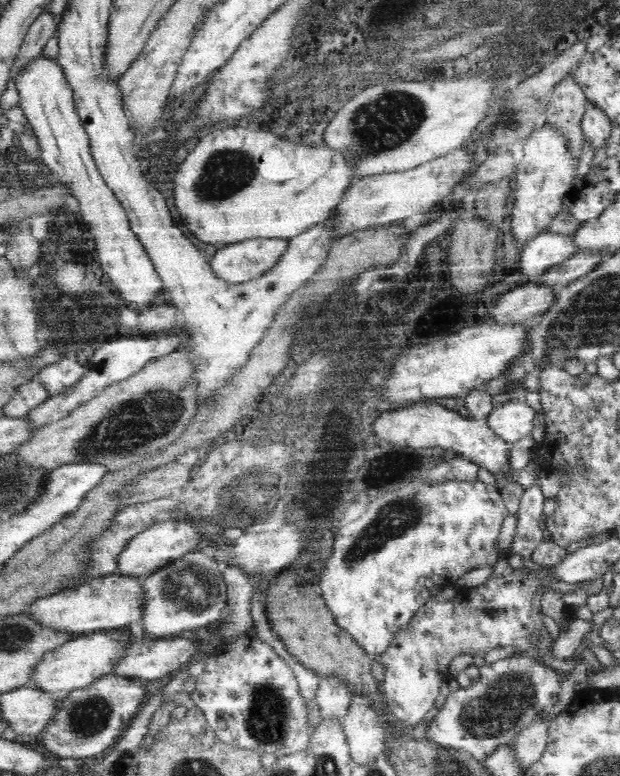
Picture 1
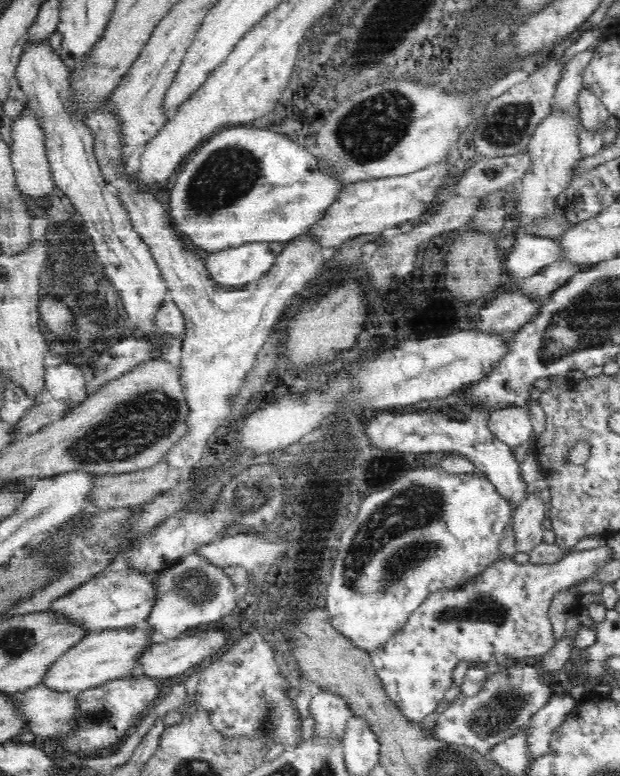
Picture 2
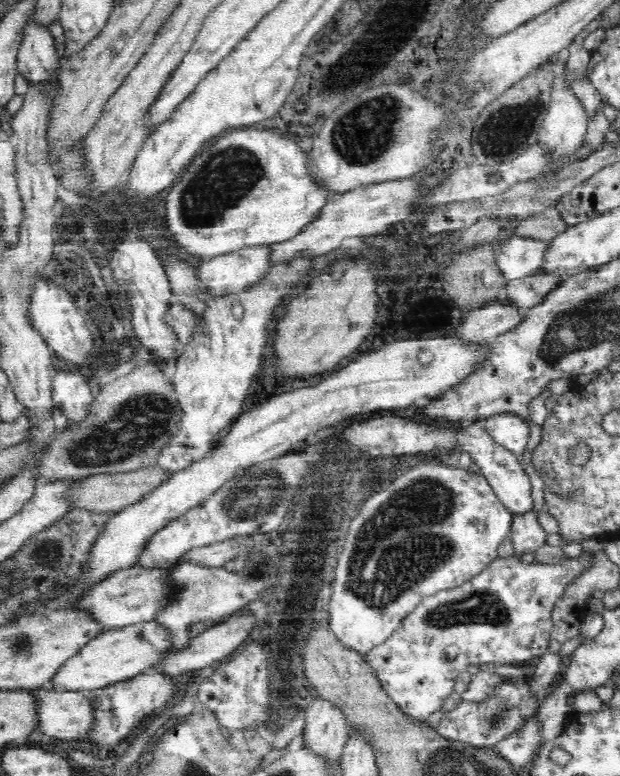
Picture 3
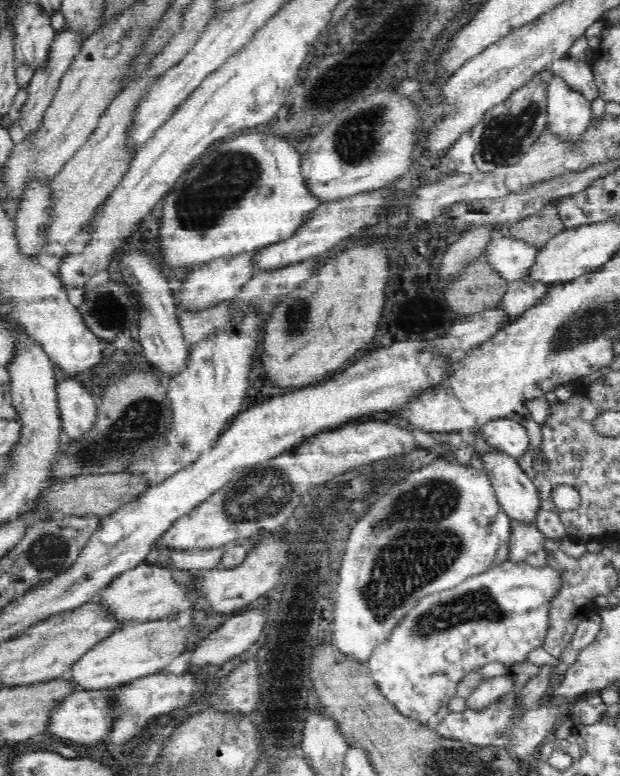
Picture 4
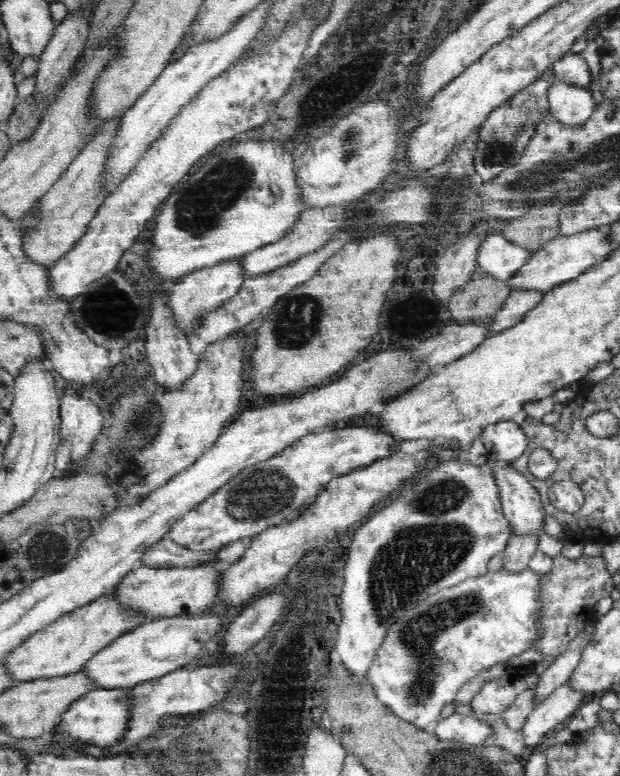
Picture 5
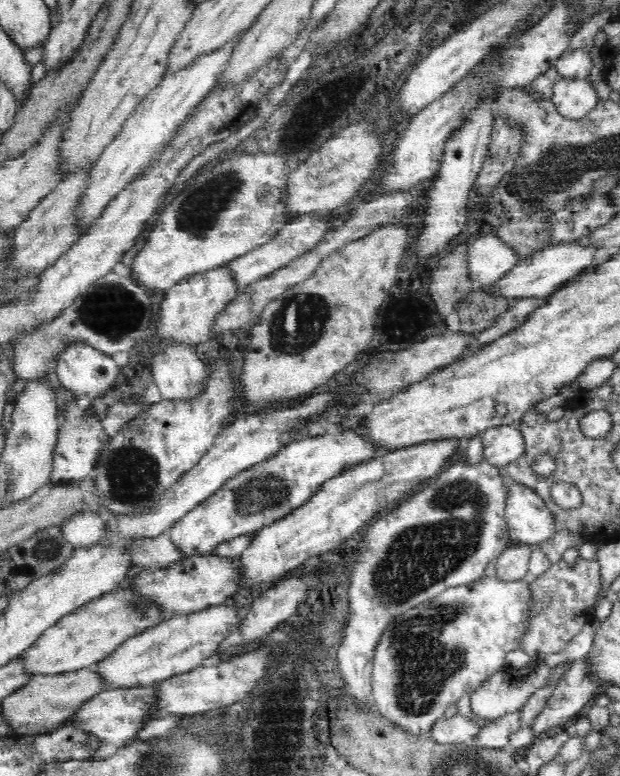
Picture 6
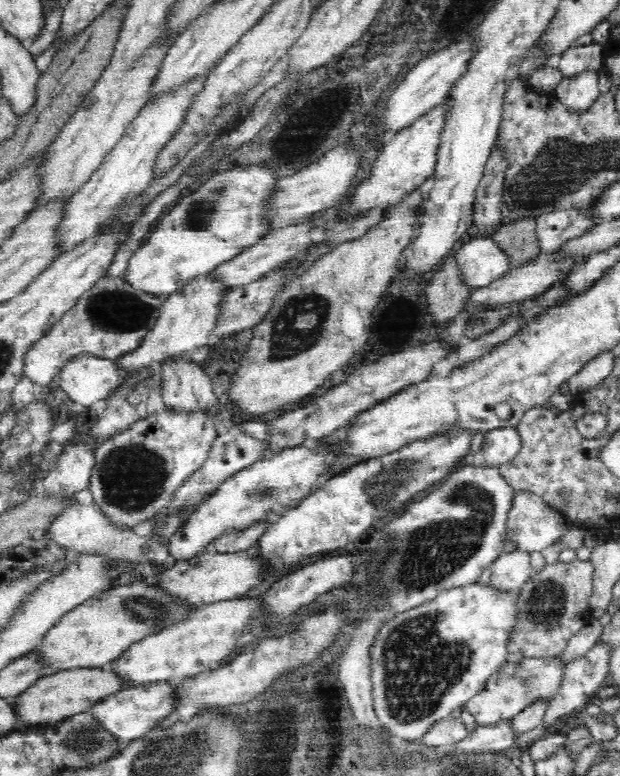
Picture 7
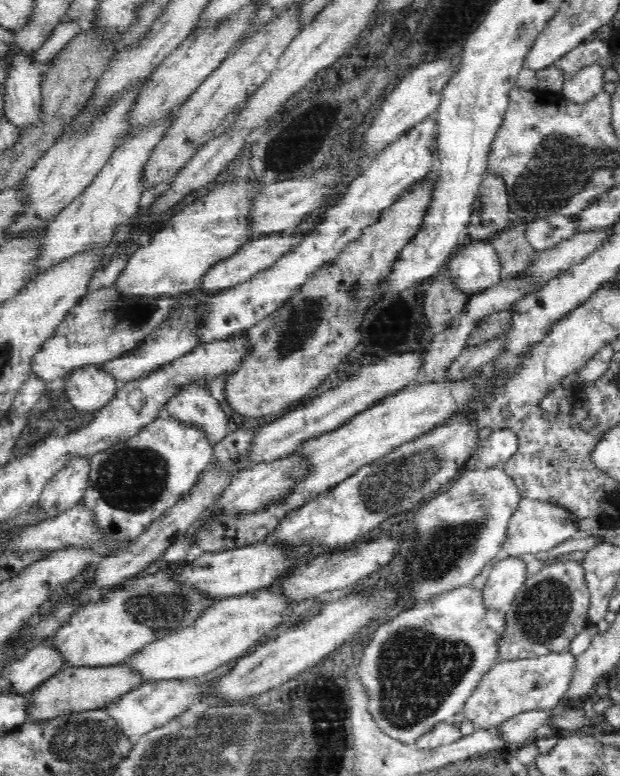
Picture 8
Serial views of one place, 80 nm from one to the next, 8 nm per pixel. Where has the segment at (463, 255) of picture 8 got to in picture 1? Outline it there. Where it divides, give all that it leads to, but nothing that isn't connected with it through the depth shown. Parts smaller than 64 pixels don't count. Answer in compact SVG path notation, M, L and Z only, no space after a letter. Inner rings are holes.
M545 231L522 244L517 269L527 276L540 276L552 266L573 257L578 251L574 233Z

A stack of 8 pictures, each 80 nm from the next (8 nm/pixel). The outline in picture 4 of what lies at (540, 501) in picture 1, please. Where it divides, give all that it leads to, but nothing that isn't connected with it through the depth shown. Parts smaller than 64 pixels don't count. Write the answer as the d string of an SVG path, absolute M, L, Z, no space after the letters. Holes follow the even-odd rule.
M516 521L511 523L508 559L524 561L534 552L544 550L546 536L538 529L535 521Z

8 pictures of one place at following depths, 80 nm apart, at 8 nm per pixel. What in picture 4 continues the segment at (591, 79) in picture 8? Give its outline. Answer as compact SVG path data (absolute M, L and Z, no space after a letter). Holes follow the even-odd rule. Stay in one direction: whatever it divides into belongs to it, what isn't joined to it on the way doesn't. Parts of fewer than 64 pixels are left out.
M553 73L547 87L547 123L549 130L562 143L574 145L584 136L593 120L591 102L576 92L560 76Z

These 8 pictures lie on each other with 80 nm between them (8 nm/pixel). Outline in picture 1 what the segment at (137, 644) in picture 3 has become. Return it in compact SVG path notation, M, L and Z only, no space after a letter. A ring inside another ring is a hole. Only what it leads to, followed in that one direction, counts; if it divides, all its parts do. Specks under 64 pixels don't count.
M97 631L78 635L65 643L46 651L34 665L28 685L43 692L52 700L59 701L69 692L93 683L99 676L111 673L111 666L121 655L123 644L133 640L129 632L125 634Z

